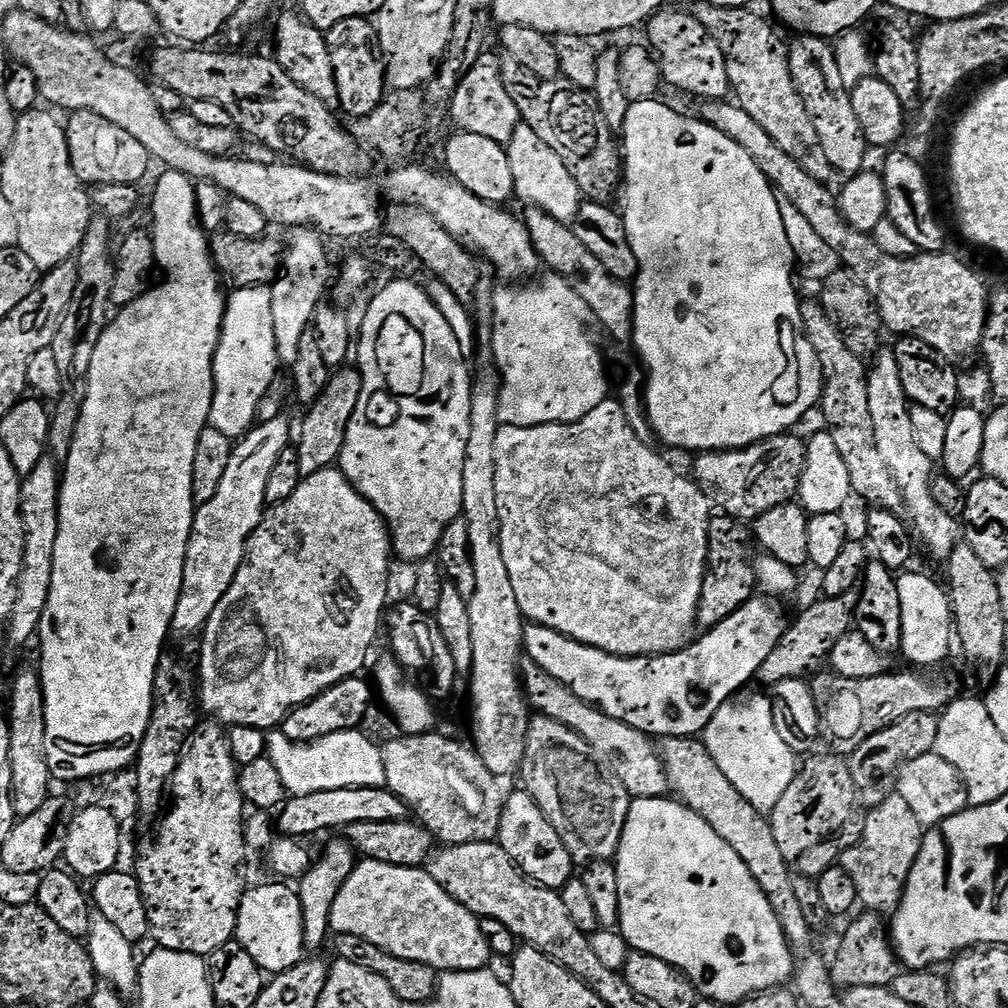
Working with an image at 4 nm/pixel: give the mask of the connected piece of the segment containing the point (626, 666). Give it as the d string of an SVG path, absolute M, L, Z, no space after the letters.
M753 595L730 618L707 629L701 640L693 639L688 647L663 656L615 656L534 623L524 629L523 649L540 671L610 714L610 718L618 718L618 722L626 722L626 726L653 738L696 738L723 704L743 693L744 687L761 675L766 658L774 654L786 619L771 603L775 604L763 595Z

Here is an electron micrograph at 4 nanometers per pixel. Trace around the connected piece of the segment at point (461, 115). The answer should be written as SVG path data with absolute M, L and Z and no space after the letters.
M485 54L470 66L470 70L458 82L458 90L452 99L450 117L459 131L479 134L482 138L490 138L494 142L507 145L516 127L521 124L520 111L514 106L514 98L506 94L506 86L502 82L500 73L502 64L491 54Z

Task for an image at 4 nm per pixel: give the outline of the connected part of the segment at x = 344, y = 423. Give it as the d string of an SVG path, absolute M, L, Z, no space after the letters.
M338 367L326 382L326 390L322 390L322 398L307 409L308 412L298 424L298 439L294 447L298 454L298 466L301 477L314 474L323 468L333 467L342 454L342 446L346 442L346 430L350 426L350 418L354 418L354 410L358 406L358 398L362 398L362 378L359 367Z

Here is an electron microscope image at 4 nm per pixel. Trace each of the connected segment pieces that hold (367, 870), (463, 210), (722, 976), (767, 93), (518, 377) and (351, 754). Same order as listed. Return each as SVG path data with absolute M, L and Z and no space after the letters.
M361 859L356 869L346 878L338 898L334 898L334 910L330 910L332 932L336 934L354 934L366 942L374 942L382 950L410 962L422 962L432 968L445 972L469 972L479 968L488 968L493 959L490 946L482 935L481 917L475 916L466 906L462 906L423 868L390 866L386 862L374 862Z
M420 164L400 167L404 166L393 167L396 169L384 180L384 192L392 204L415 204L429 212L465 248L477 257L485 256L492 263L491 271L504 282L524 282L541 271L540 255L534 250L527 225L518 216L511 216L507 207L470 194L466 186L443 171L431 172Z
M655 796L649 800L633 799L614 863L618 870L618 906L620 907L618 930L628 939L629 949L653 955L654 958L660 958L677 968L696 987L697 993L703 999L722 1002L725 1006L736 1006L749 996L757 996L759 992L787 985L791 981L792 952L788 948L788 939L778 918L774 918L774 910L770 910L770 902L766 902L766 894L762 894L762 886L754 882L750 870L746 870L746 862L742 862L742 858L734 854L733 848L726 846L726 842L722 842L722 838L718 838L718 834L714 834L714 830L710 830L710 826L706 826L706 822L698 818L698 814L694 814L694 810L690 810L675 798Z
M701 2L694 8L694 15L702 26L706 26L706 30L710 30L714 42L722 46L722 54L728 63L728 77L732 83L730 92L735 103L740 104L742 110L746 110L746 114L750 114L750 118L754 118L754 122L758 122L758 126L762 126L762 130L766 130L766 134L770 134L770 138L774 138L774 142L778 142L778 146L782 146L782 150L786 150L786 154L790 154L790 158L794 158L794 162L798 162L798 166L802 166L806 174L810 174L810 178L831 181L834 169L830 166L830 158L826 158L826 150L822 150L818 130L814 130L814 122L810 122L804 98L800 96L798 86L792 77L792 64L788 60L789 45L786 40L784 44L782 37L776 36L775 30L768 25L767 15L759 16L752 11L751 7L723 8Z
M544 275L535 282L528 282L523 286L504 286L501 292L499 289L495 293L496 323L492 325L492 349L496 368L500 371L498 418L501 424L510 426L573 424L586 418L586 414L590 414L594 406L598 406L610 396L604 356L584 325L584 319L589 319L590 316L588 303L572 289L570 282L563 276Z
M361 729L336 731L310 743L294 743L282 730L272 730L265 737L265 755L277 767L284 789L291 797L325 790L386 786L381 747Z

